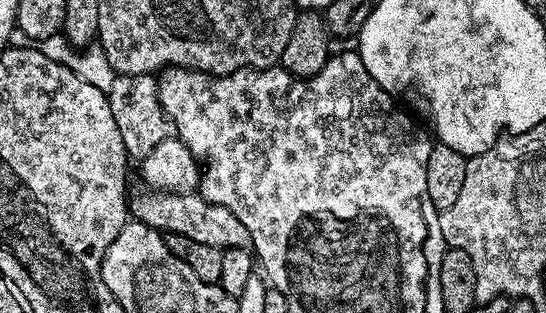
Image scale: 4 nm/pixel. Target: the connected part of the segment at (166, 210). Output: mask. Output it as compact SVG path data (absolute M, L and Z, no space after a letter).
M143 182L133 183L128 196L128 210L133 221L145 224L164 234L175 234L194 238L194 242L202 242L206 246L214 246L221 250L226 248L248 248L252 243L250 230L226 210L226 206L218 206L205 200L196 192L157 192Z

